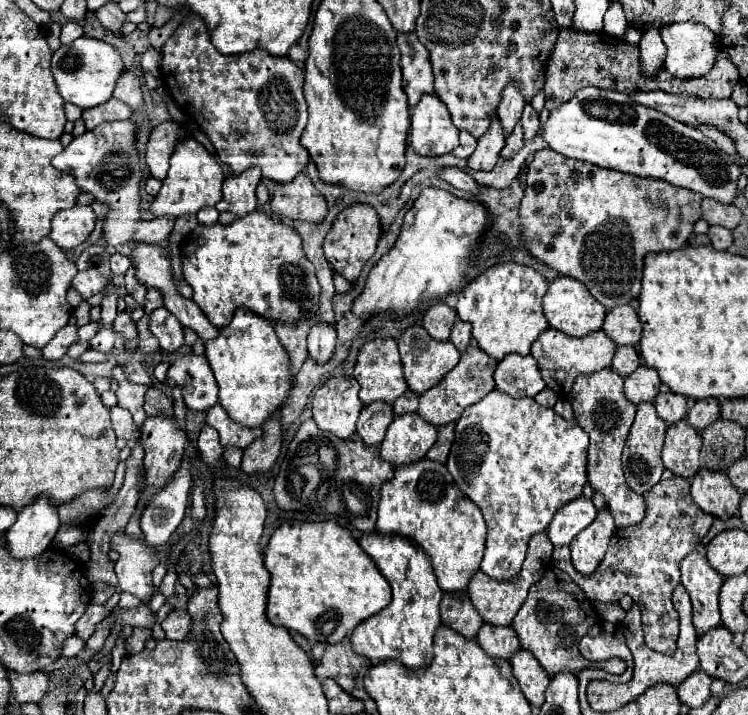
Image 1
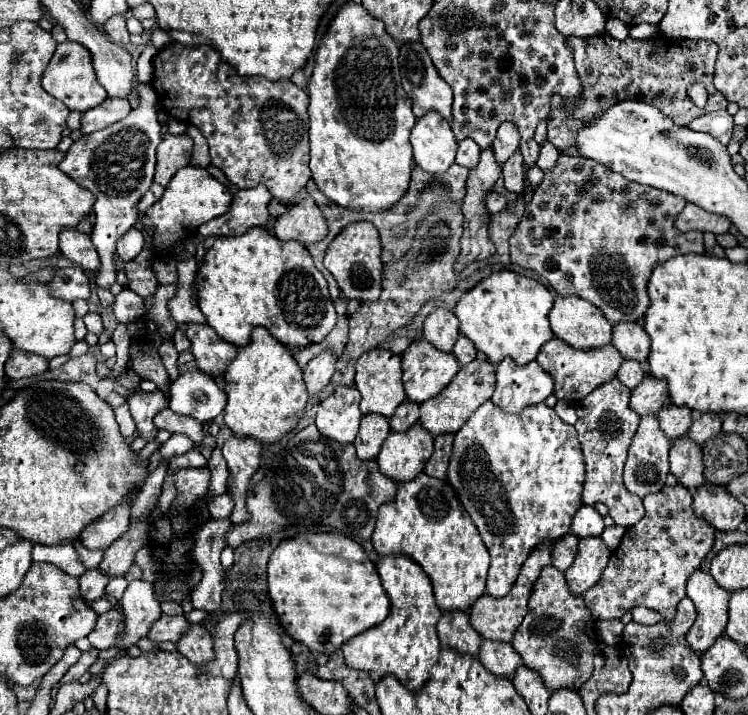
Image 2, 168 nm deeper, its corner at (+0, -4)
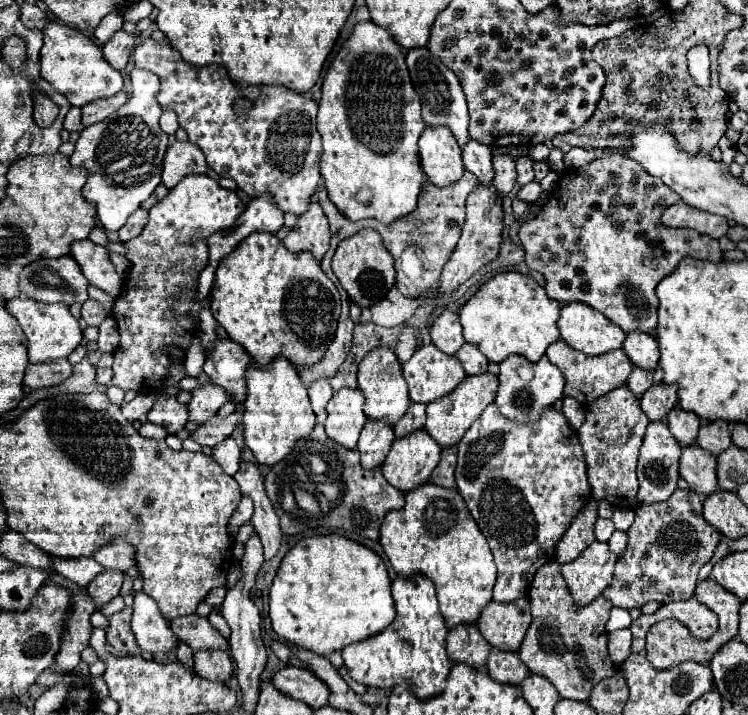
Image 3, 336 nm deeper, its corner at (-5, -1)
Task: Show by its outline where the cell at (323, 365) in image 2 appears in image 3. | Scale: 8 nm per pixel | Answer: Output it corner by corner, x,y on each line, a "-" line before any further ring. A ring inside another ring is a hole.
316,380
310,388
308,388
308,396
310,396
310,402
312,402
312,410
316,414
316,422
318,424
324,424
326,420
326,404
328,400
332,398
332,388
328,384
328,380

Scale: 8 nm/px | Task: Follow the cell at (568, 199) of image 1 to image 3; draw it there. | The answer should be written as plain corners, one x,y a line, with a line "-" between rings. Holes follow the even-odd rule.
616,152
616,154
606,154
598,160
592,160
590,164
584,164
576,170
570,170
568,174
564,174
564,178
558,182
558,186
552,190
546,206
542,208
542,212
532,220
532,222
524,222
520,226
520,242
526,250
526,264
530,270
536,270
540,272
544,278
546,278
546,294
556,300
556,302
562,302
562,304
570,304
570,302
584,302
588,304
590,308
602,312
608,320
612,320
616,326
620,326
626,334
628,332
654,332
656,326
658,326
658,298
656,298
656,286
660,284
662,278
666,278
670,272
676,270
676,266
680,264
682,258
686,256
692,256
696,260
708,260
708,262
720,262
722,260
722,250
720,250
720,244
718,240
710,238
710,236
704,236
704,234
698,234
698,232
688,232
688,230
676,230
676,228
664,228
660,226
658,218
662,214
662,210
666,206
670,206
672,202
680,200
680,196
676,196
676,192
672,192
666,184
660,184
660,180
656,180
654,176
648,176
648,172
644,172
644,168
640,168
634,160
628,160
628,156

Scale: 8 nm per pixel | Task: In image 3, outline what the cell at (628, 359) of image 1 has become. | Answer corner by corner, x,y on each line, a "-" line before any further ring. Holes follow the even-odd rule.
634,368
626,386
630,388
630,392
634,392
636,396
642,396
650,386
652,386
652,372
650,370
642,370
642,368

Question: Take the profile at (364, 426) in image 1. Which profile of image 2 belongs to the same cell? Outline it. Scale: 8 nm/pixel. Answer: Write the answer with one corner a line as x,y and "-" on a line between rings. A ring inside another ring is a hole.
363,415
361,419
361,427
355,439
355,447
357,447
357,457
359,459
375,459
385,437
391,433
389,421
383,415

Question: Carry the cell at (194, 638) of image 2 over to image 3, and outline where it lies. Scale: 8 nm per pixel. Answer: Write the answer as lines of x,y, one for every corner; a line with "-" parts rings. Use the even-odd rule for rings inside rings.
204,650
194,654
194,672
202,678
228,684
232,678
232,660
224,650

